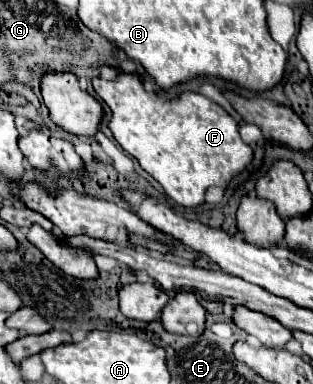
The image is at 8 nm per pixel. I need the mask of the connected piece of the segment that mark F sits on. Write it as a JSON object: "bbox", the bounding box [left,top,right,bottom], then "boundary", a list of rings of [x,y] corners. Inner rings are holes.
{"bbox":[93,71,253,207],"boundary":[[[119,71],[115,79],[93,77],[93,87],[111,109],[107,125],[115,141],[183,207],[201,205],[207,187],[227,187],[229,179],[253,159],[251,147],[239,137],[237,121],[221,105],[201,93],[185,91],[175,99],[157,97],[145,91],[137,75],[123,71]]]}

